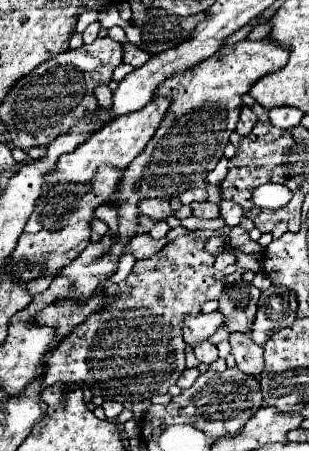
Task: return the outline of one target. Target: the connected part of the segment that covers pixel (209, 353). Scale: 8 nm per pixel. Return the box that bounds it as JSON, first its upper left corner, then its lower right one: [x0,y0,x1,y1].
[193,340,217,364]

